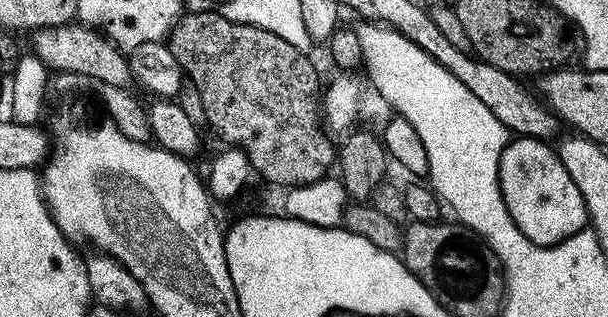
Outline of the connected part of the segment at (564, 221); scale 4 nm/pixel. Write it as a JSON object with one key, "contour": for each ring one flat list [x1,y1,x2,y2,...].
{"contour":[[518,136,507,141,505,148,502,149,498,165,498,183,504,196,504,204,512,216,516,228,520,228,520,232,524,232,524,236,528,236,528,240,532,240,536,244,556,246,565,238,571,238,572,235,587,229,588,215,584,196,580,196,580,188,576,188,572,176,568,176,568,168,564,168,557,153,551,147,549,150,546,146,549,145,537,138]]}

